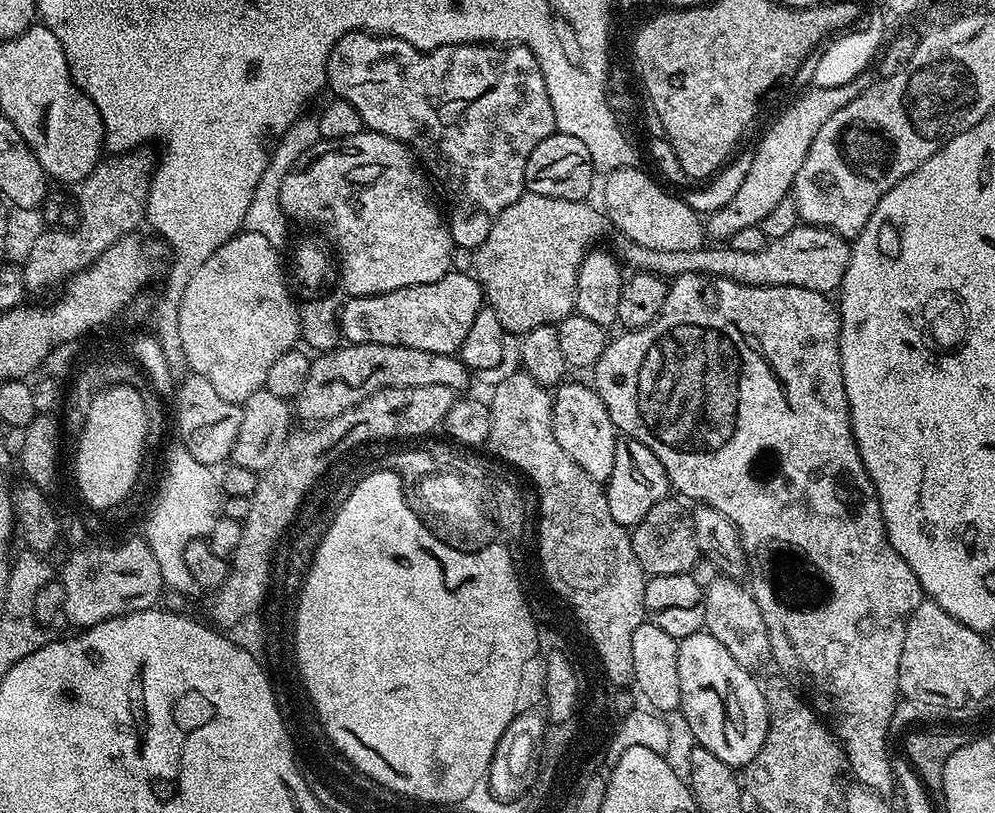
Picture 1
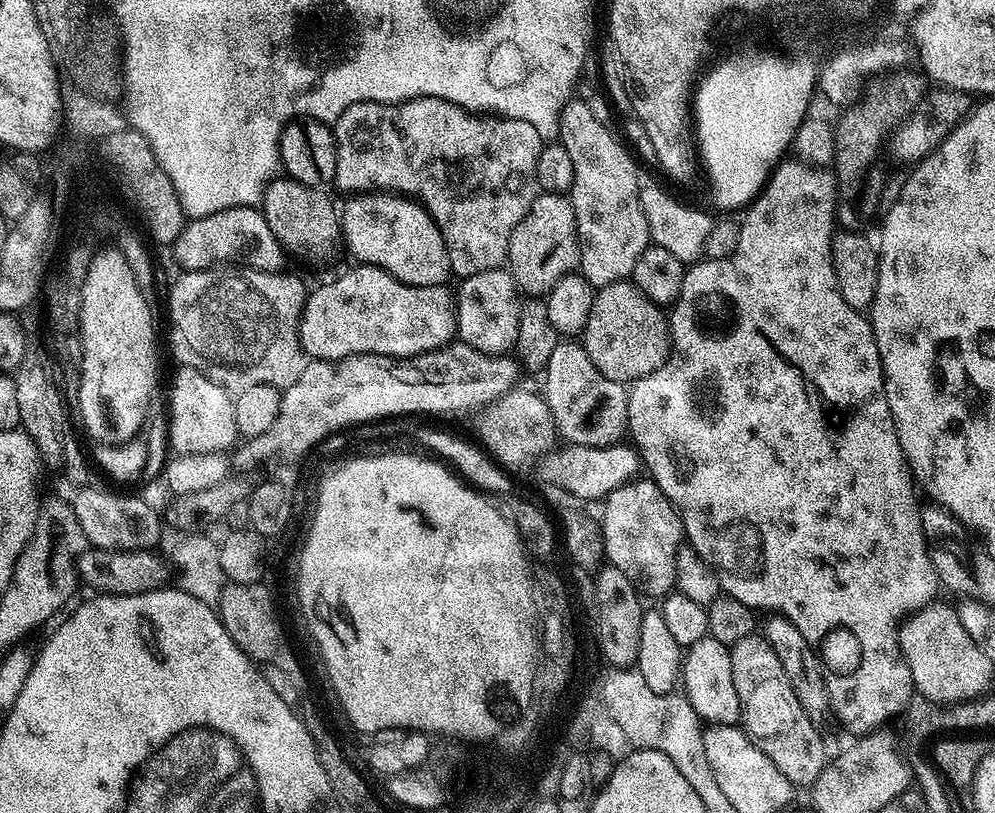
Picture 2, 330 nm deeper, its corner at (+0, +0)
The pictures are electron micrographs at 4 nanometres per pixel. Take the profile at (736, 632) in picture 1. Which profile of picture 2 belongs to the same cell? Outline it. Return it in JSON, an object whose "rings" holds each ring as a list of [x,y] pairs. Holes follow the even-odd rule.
{"rings":[[[753,634],[733,644],[730,648],[730,670],[734,670],[734,690],[738,690],[740,703],[740,724],[752,740],[754,746],[766,754],[774,766],[795,786],[810,786],[822,774],[826,763],[824,757],[824,740],[820,737],[821,729],[806,718],[806,710],[802,710],[802,702],[794,695],[794,686],[790,686],[790,678],[786,678],[786,670],[782,670],[782,662],[778,662],[778,654],[765,640],[763,635]]]}

